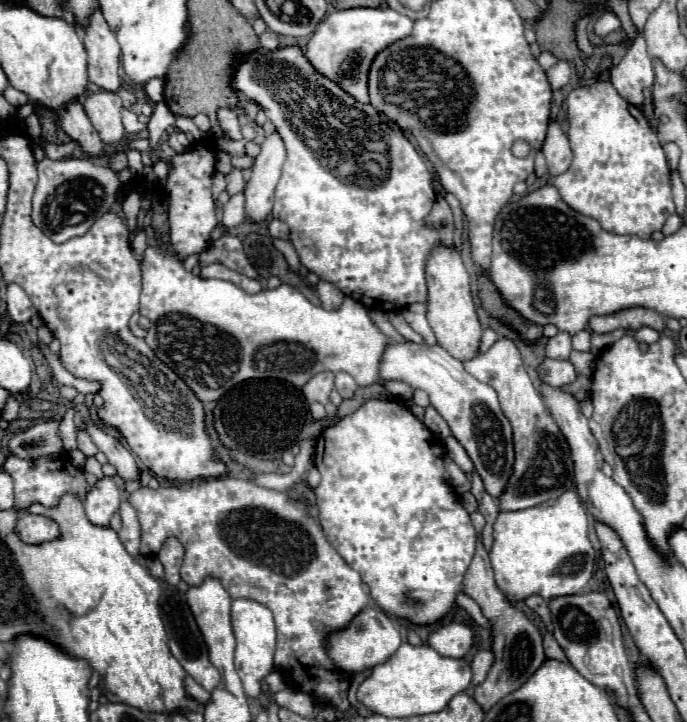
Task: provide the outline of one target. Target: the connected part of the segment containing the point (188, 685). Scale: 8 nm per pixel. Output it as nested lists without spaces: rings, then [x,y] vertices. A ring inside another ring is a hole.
[[[186,676],[186,678],[184,678],[184,688],[186,688],[186,692],[188,692],[194,700],[198,700],[198,702],[202,702],[202,704],[208,704],[208,702],[210,702],[210,692],[206,692],[200,684],[196,684],[196,680],[192,680],[192,676]]]

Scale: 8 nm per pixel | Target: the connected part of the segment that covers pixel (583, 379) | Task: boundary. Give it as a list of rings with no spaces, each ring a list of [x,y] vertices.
[[[580,376],[576,382],[568,384],[568,386],[562,388],[562,390],[574,394],[578,400],[586,400],[586,398],[590,396],[590,386],[592,386],[592,380],[590,380],[588,376]]]

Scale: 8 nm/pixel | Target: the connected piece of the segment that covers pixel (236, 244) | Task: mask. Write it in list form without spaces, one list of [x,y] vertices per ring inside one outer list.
[[[224,232],[218,240],[210,242],[208,248],[200,254],[200,264],[202,266],[208,266],[208,264],[224,264],[248,278],[258,278],[258,272],[252,268],[252,264],[248,262],[246,254],[244,254],[244,248],[242,248],[242,242],[238,240],[236,234],[232,232]]]

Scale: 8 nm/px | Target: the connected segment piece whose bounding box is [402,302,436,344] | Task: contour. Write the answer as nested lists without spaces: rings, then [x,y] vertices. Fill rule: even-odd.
[[[422,302],[422,304],[410,304],[410,306],[406,306],[406,308],[402,310],[402,314],[404,314],[406,322],[408,322],[428,344],[434,344],[434,342],[436,342],[434,332],[430,330],[428,324],[424,324],[424,322],[426,322],[426,306],[428,306],[426,302]]]

